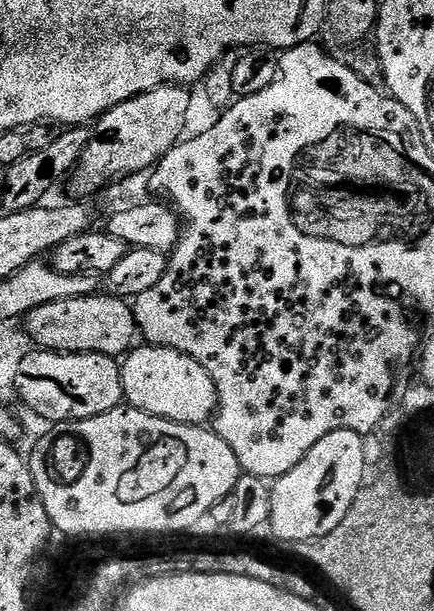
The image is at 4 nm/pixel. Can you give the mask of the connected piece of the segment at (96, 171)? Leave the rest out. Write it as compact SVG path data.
M184 85L155 87L153 91L120 103L95 120L92 140L86 145L70 176L72 191L76 194L73 196L92 195L102 190L111 179L155 168L162 156L170 153L170 149L185 138L184 126L188 123L188 110L192 107L192 95L188 91L191 90Z

